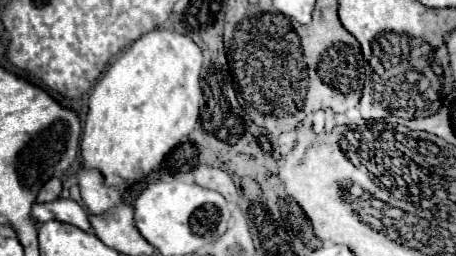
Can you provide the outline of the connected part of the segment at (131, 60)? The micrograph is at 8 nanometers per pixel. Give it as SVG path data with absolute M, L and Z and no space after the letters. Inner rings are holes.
M149 31L125 49L89 97L89 113L81 139L81 159L85 169L99 169L105 185L117 187L121 193L127 191L131 183L139 183L159 169L163 159L195 129L199 121L199 101L203 97L199 87L201 61L201 49L187 35L173 31Z

